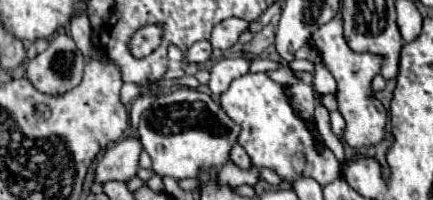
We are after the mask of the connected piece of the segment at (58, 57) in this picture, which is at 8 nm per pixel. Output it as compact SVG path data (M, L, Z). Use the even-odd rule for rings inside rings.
M55 34L49 48L27 64L29 82L47 96L63 96L83 80L85 58L67 34Z

